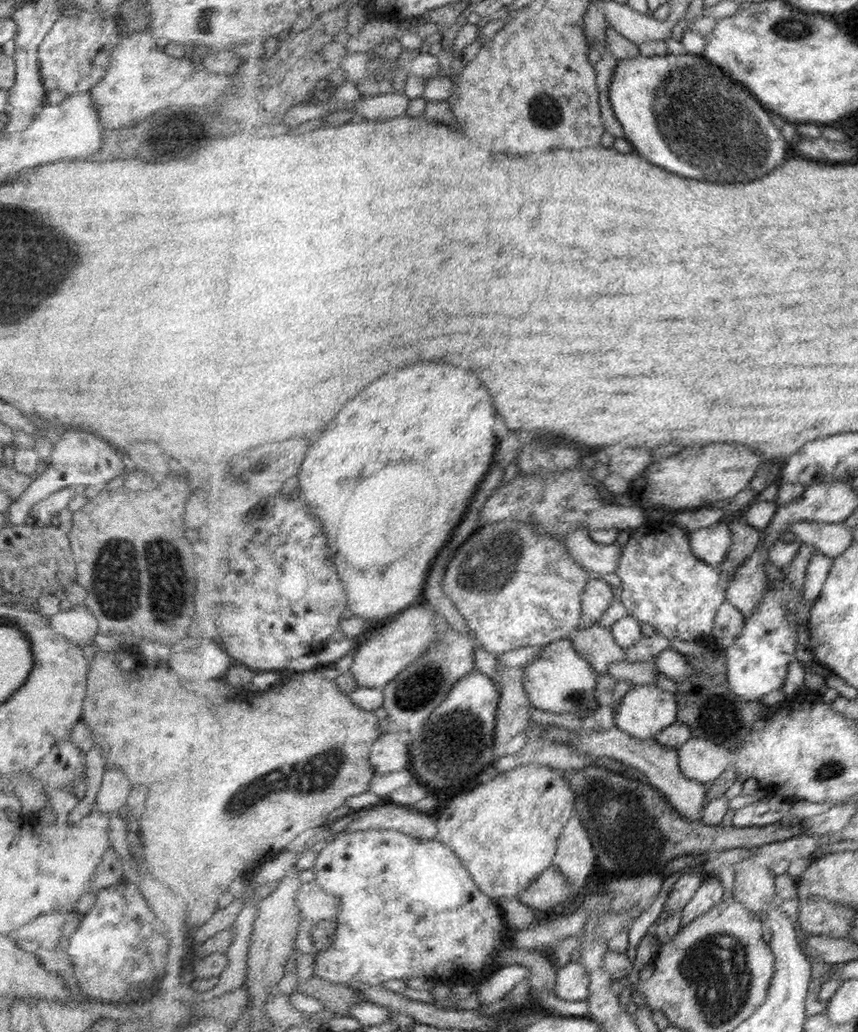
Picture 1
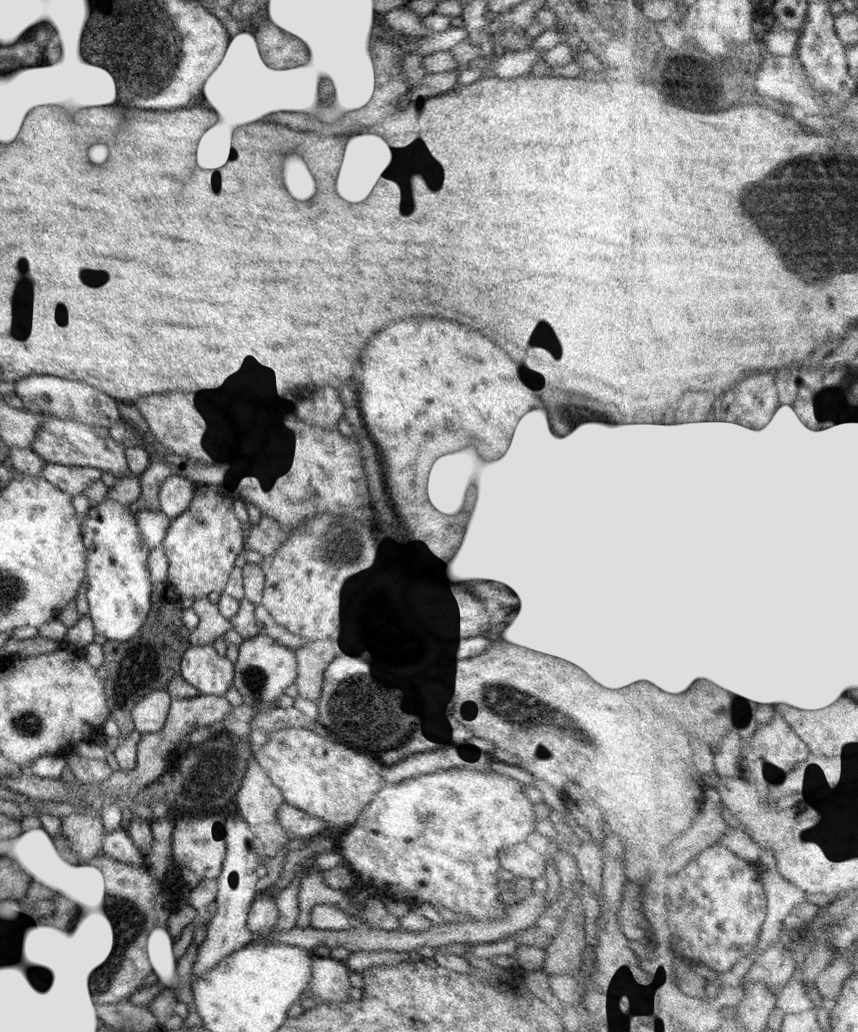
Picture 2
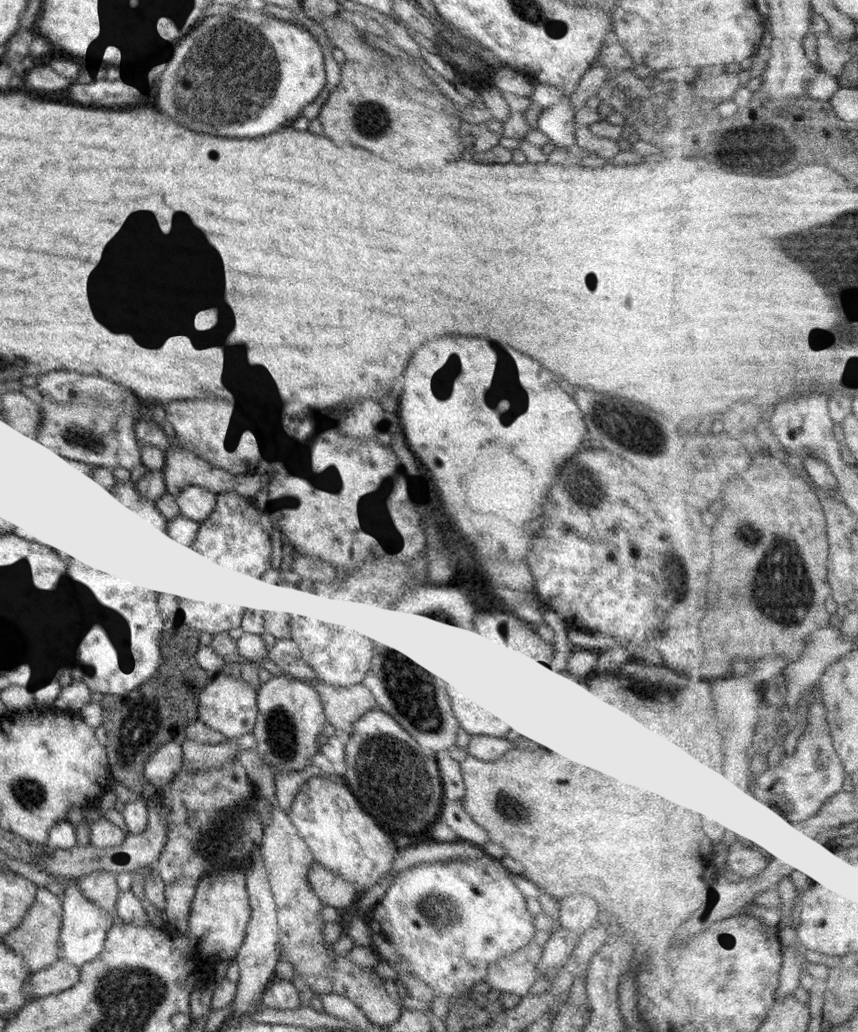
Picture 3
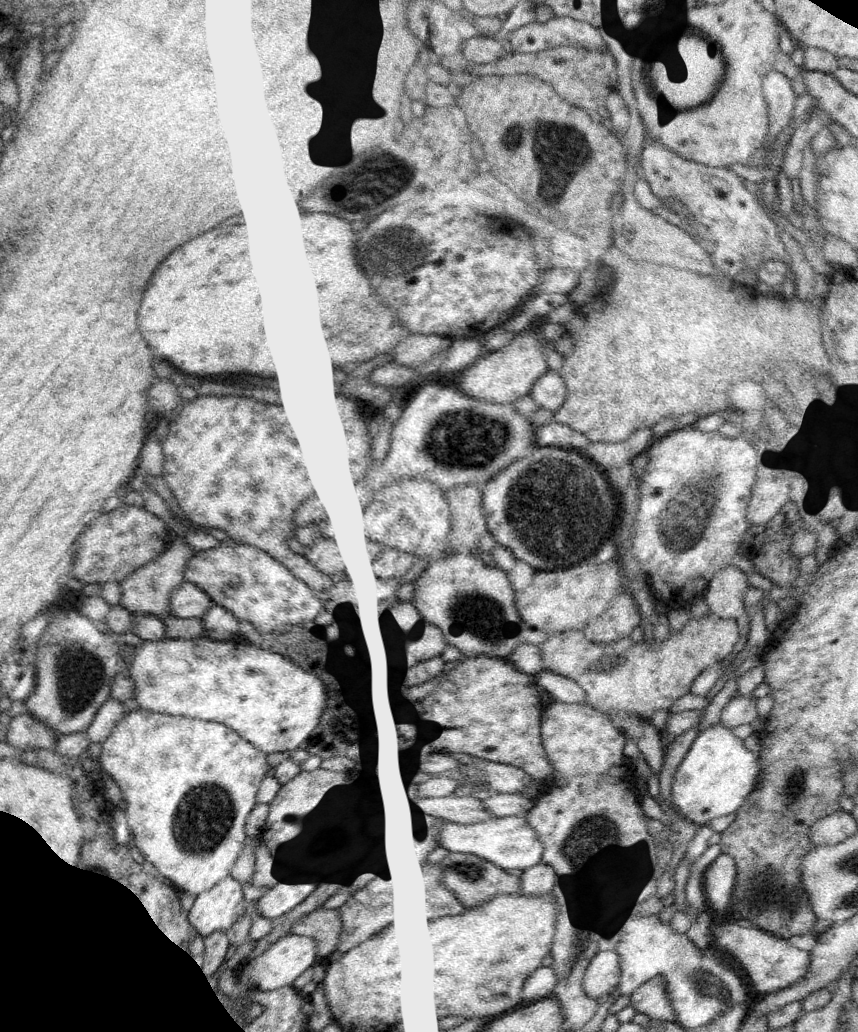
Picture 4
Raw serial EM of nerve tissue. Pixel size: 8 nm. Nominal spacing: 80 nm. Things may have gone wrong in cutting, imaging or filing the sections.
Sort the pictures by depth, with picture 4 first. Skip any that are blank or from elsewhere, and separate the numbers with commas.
4, 3, 2, 1

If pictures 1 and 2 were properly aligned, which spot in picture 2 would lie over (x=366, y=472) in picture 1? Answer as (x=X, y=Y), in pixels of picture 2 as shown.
(x=484, y=433)

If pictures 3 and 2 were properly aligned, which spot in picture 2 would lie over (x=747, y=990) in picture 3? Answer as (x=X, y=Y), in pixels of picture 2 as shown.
(x=735, y=919)

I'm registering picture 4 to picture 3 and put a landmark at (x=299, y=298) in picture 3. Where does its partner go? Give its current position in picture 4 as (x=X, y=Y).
(x=51, y=414)

